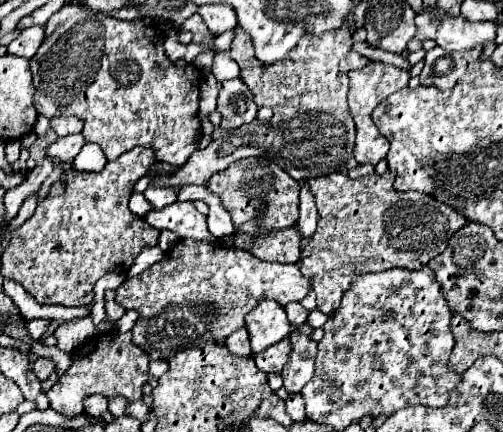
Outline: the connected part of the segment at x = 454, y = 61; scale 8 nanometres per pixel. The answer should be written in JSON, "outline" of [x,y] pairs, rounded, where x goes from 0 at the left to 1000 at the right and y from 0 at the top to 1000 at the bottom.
{"outline":[[[867,106],[863,116],[847,120],[843,157],[835,167],[835,194],[867,199],[875,208],[891,208],[907,194],[907,185],[922,171],[930,148],[954,134],[958,106],[918,120],[887,120],[883,111]]]}

